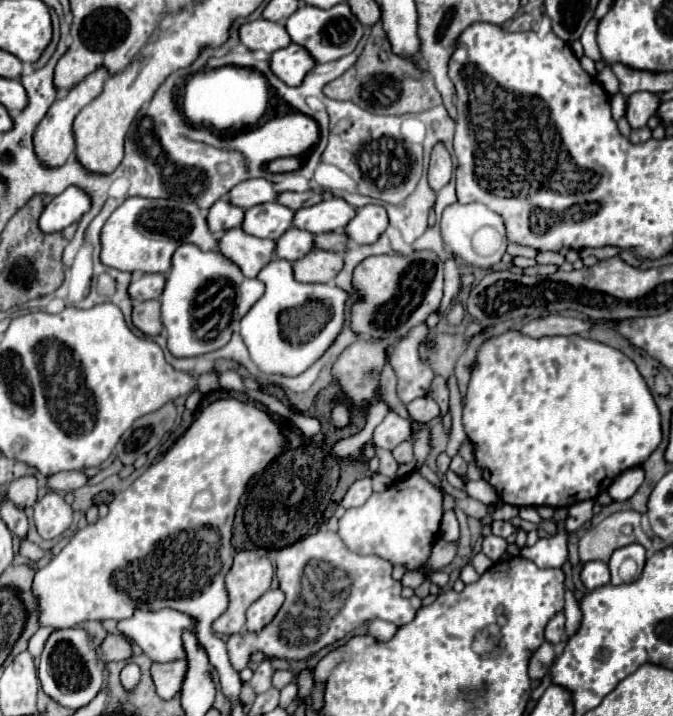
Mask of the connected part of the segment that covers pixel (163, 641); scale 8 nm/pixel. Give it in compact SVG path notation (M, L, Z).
M163 608L159 612L151 610L137 610L129 620L119 622L119 630L123 636L137 642L137 646L153 660L153 662L175 662L187 660L187 652L183 648L183 632L197 634L197 620L189 614L181 614L171 608Z

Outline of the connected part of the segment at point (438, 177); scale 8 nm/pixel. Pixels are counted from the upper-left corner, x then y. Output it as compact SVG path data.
M437 144L431 152L431 162L429 162L429 186L439 192L453 176L453 162L451 154L445 150L443 144Z

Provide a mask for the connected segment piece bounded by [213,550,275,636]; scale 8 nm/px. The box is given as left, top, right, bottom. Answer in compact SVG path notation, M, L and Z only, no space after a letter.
M257 550L237 552L237 554L235 554L233 568L229 570L229 576L227 576L227 592L229 592L231 604L229 604L227 612L213 622L213 632L215 632L215 634L227 634L227 636L241 632L243 626L245 626L245 612L247 612L247 608L249 608L255 600L259 600L259 598L271 588L273 574L275 574L273 562L271 562L265 554L261 554L261 552L257 552Z

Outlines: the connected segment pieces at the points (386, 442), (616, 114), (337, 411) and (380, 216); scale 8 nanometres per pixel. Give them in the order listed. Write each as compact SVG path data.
M389 412L385 416L385 420L375 428L373 440L377 446L393 450L397 448L401 442L409 440L413 436L413 424L409 418L401 418L395 412Z
M617 93L610 99L610 104L612 107L612 116L615 121L618 121L622 115L626 112L626 97Z
M339 400L339 402L335 404L331 418L333 418L333 424L335 424L335 426L339 426L339 428L349 424L349 418L351 418L351 410L349 410L349 406L345 404L345 400Z
M363 206L357 210L357 216L347 224L345 232L357 244L373 244L389 226L389 218L383 206Z

